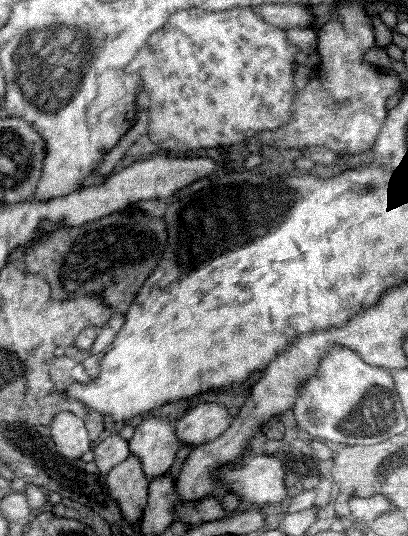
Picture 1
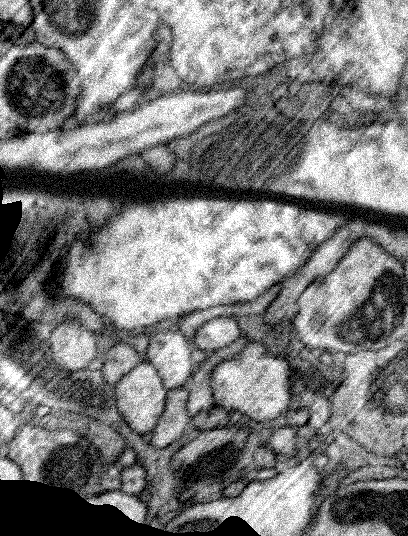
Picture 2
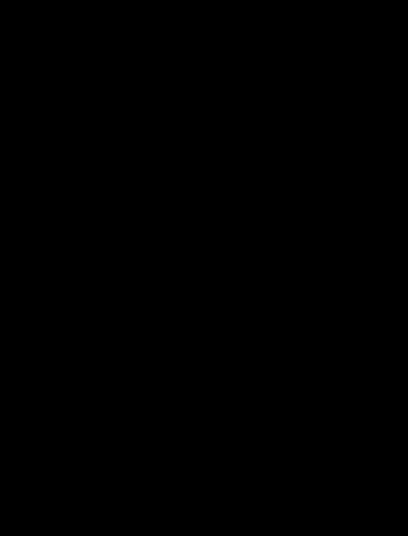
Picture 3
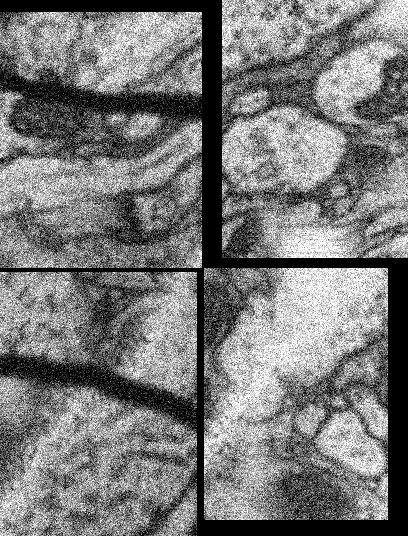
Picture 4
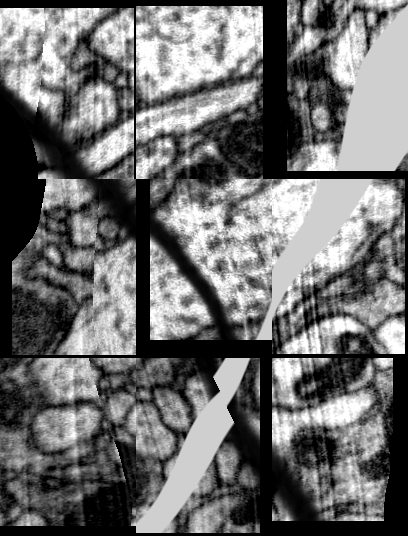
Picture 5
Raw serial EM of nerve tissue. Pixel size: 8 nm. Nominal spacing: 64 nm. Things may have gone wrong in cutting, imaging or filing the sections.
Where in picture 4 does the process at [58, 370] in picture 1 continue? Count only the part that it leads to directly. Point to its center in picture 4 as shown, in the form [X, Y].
[243, 279]

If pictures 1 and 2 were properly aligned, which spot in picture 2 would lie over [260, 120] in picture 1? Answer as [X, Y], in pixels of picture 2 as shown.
[291, 47]

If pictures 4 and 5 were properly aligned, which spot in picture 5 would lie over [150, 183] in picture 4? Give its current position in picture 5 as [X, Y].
[100, 164]

